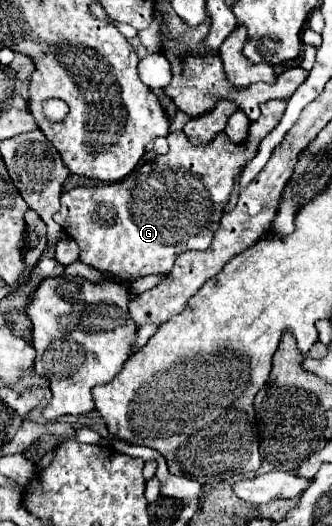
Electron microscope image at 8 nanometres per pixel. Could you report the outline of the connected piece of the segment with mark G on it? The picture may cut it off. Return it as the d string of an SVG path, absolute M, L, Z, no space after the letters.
M270 101L260 105L260 117L251 122L249 128L249 148L234 145L226 133L218 133L210 143L194 145L184 131L174 131L168 135L170 151L158 155L152 163L142 163L126 179L112 185L92 185L76 187L70 193L62 193L60 211L54 213L54 221L80 245L80 261L92 265L100 271L108 271L120 279L136 279L152 273L168 273L174 267L174 261L184 251L208 249L212 237L218 229L224 205L228 203L230 191L234 187L234 177L240 167L244 167L256 155L262 139L278 125L286 109L284 101Z

